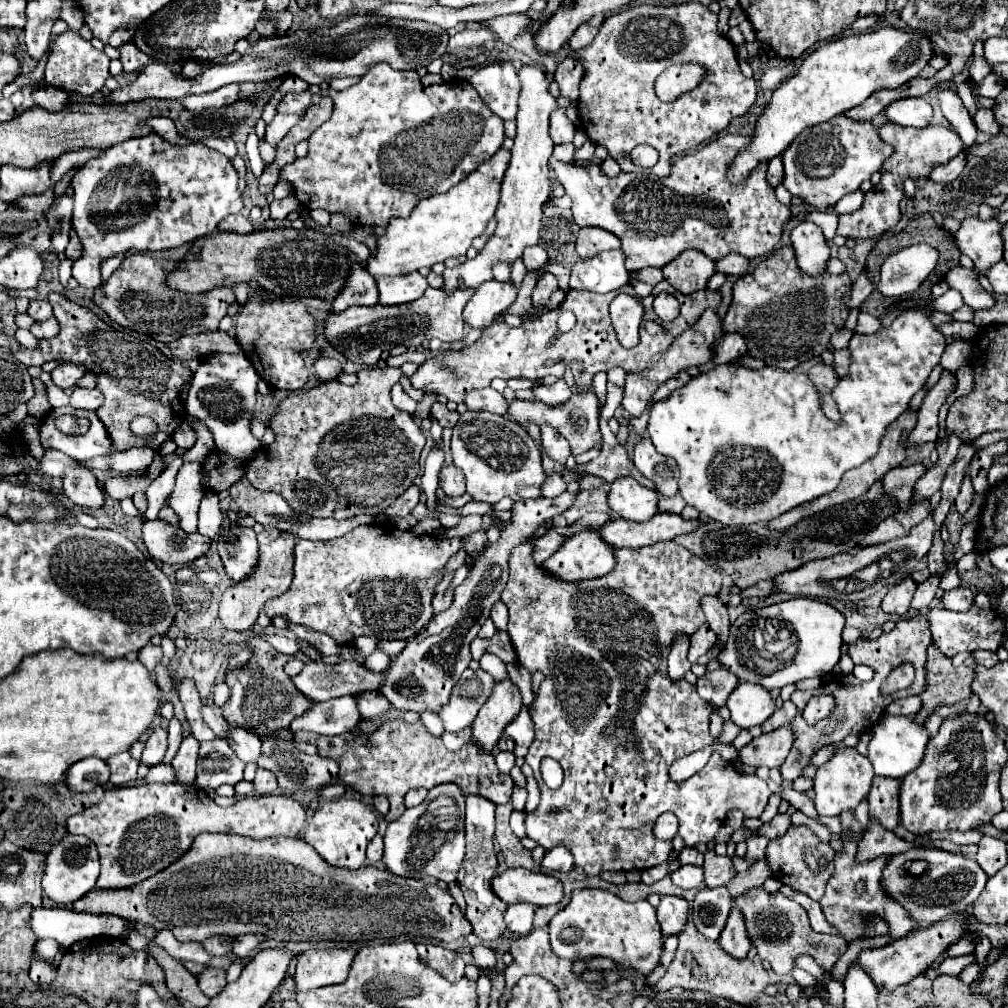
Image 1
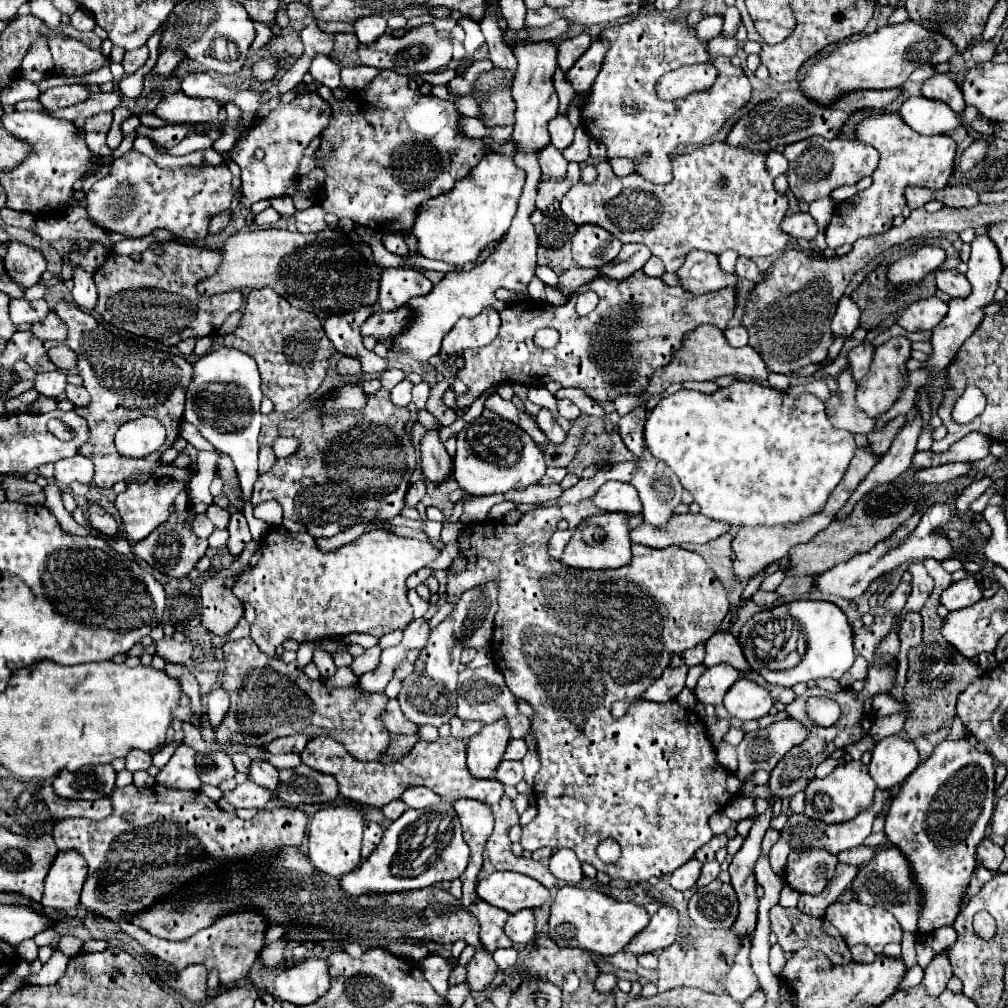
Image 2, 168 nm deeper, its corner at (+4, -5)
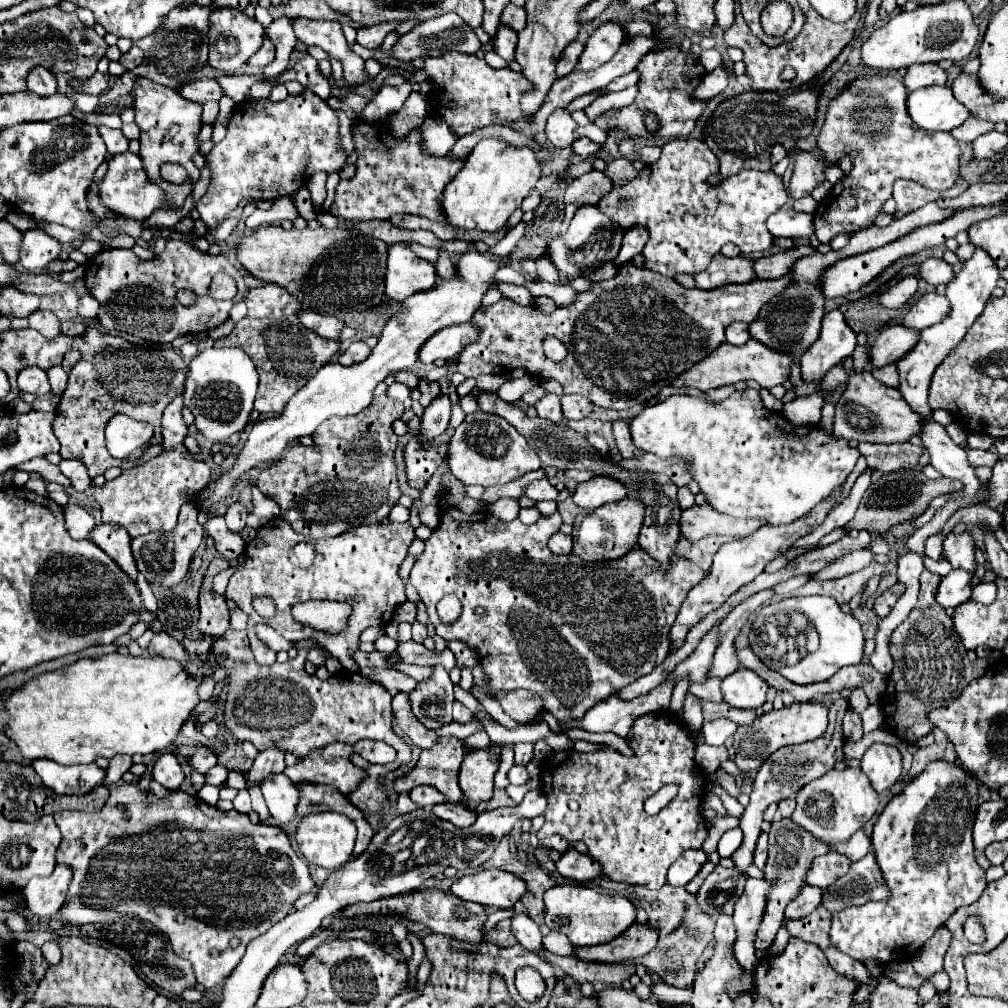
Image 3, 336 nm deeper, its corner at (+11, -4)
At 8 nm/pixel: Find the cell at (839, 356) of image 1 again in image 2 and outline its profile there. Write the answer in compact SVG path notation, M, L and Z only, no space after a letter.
M864 343L864 345L858 345L856 349L850 351L848 367L850 367L854 379L862 379L870 371L870 365L872 365L872 359L874 359L874 349L876 347L872 343Z

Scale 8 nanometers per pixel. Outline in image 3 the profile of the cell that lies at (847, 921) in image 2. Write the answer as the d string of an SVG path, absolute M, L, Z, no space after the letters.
M933 760L925 770L915 776L899 796L895 796L885 810L879 814L873 826L873 850L887 886L891 888L891 898L887 902L867 902L863 906L851 906L833 914L831 942L845 954L857 960L875 960L879 964L889 964L895 960L911 958L929 940L939 926L943 926L949 916L961 908L973 904L983 886L987 886L985 870L975 860L975 846L971 828L979 808L979 782L977 778L963 770L961 766L945 760Z

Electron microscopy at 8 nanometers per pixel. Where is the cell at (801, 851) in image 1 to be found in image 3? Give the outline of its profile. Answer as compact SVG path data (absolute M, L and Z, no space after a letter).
M829 852L825 856L817 856L807 870L807 884L827 888L831 886L837 878L847 874L851 862L845 856L839 856L837 852Z

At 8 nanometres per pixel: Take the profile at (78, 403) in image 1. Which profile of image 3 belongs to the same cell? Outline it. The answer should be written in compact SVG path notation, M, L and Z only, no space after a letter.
M61 366L51 368L47 374L49 374L49 380L51 380L51 392L61 396L61 392L67 388L67 374L63 372Z

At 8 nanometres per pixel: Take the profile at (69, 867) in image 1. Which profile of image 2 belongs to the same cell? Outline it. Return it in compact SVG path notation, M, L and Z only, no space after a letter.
M60 851L46 877L42 905L54 911L68 911L80 903L80 891L88 875L86 859L74 851Z

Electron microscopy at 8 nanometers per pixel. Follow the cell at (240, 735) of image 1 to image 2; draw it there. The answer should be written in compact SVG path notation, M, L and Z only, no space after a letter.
M254 759L250 771L252 771L252 779L254 779L254 783L264 785L264 787L272 793L272 797L276 799L276 797L278 797L276 789L278 789L278 785L280 785L278 769L276 769L274 765L270 765L268 761L258 761L258 759Z

